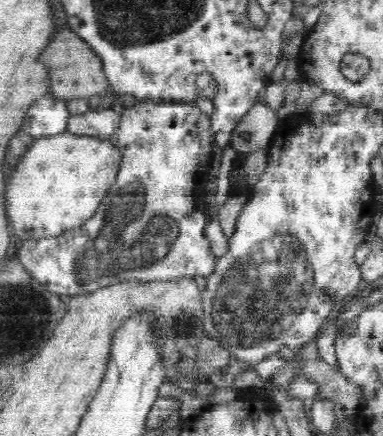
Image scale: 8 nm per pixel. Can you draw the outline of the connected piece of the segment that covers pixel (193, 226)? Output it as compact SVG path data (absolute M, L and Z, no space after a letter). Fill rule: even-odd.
M140 101L135 110L125 110L119 129L112 135L115 145L123 152L119 174L103 197L95 214L78 228L60 236L23 241L19 260L48 291L55 295L76 297L94 293L123 282L167 282L193 276L211 276L216 256L205 236L207 204L205 190L211 179L211 142L213 128L210 116L201 112L195 102Z

